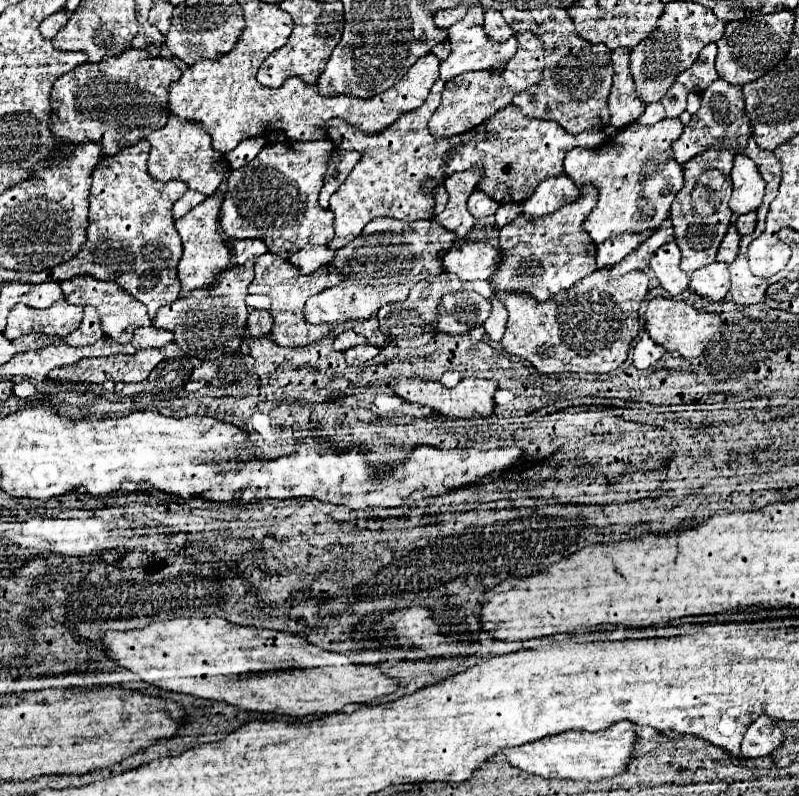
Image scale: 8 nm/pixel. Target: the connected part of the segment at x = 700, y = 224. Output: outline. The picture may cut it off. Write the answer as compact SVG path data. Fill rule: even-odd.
M711 150L695 156L685 164L685 186L671 204L671 222L675 230L675 242L683 252L681 270L693 274L695 270L715 262L717 248L727 234L733 212L729 210L731 198L731 164L733 154L729 150Z

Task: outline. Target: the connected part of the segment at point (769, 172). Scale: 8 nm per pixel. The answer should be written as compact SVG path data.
M749 138L749 146L745 150L745 156L749 156L757 164L757 168L767 184L767 190L765 190L767 202L763 202L763 206L759 208L759 218L761 218L761 212L765 212L769 208L769 200L773 200L777 196L777 186L781 180L781 162L775 158L773 152L761 150L753 138Z

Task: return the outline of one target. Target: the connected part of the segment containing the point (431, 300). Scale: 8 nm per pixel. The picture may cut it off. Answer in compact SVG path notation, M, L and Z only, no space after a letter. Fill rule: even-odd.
M441 272L439 276L435 276L433 280L423 280L419 282L407 296L407 300L403 302L397 302L397 304L389 304L389 306L383 306L379 312L377 312L377 320L379 320L379 330L389 338L389 342L397 344L397 346L425 346L433 334L435 334L435 328L437 328L437 306L439 306L439 300L445 296L445 294L451 294L455 290L463 290L465 284L449 274L449 272Z

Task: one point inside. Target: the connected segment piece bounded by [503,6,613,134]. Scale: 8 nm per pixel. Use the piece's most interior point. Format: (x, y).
(573, 90)

